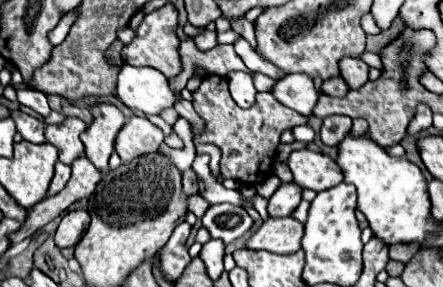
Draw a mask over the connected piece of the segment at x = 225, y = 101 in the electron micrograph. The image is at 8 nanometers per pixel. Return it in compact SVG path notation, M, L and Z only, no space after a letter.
M205 76L201 86L193 92L191 102L195 112L205 122L203 130L199 134L193 134L193 142L215 144L221 150L221 176L225 178L225 170L227 172L233 170L237 182L251 184L251 186L257 186L269 176L275 162L279 136L285 130L307 122L305 116L279 104L269 92L259 92L257 102L249 110L239 108L229 94L227 78L221 78L221 76Z

